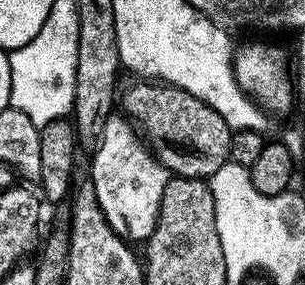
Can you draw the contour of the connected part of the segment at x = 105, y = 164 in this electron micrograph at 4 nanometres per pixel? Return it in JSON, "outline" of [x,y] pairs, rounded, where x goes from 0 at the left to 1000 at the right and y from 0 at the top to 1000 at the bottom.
{"outline":[[[374,396],[341,439],[341,467],[302,544],[308,575],[295,586],[289,628],[364,796],[387,818],[410,814],[416,828],[426,821],[439,839],[479,846],[518,782],[538,663],[564,614],[498,533],[479,530],[459,491],[439,488],[443,435],[413,418]]]}

